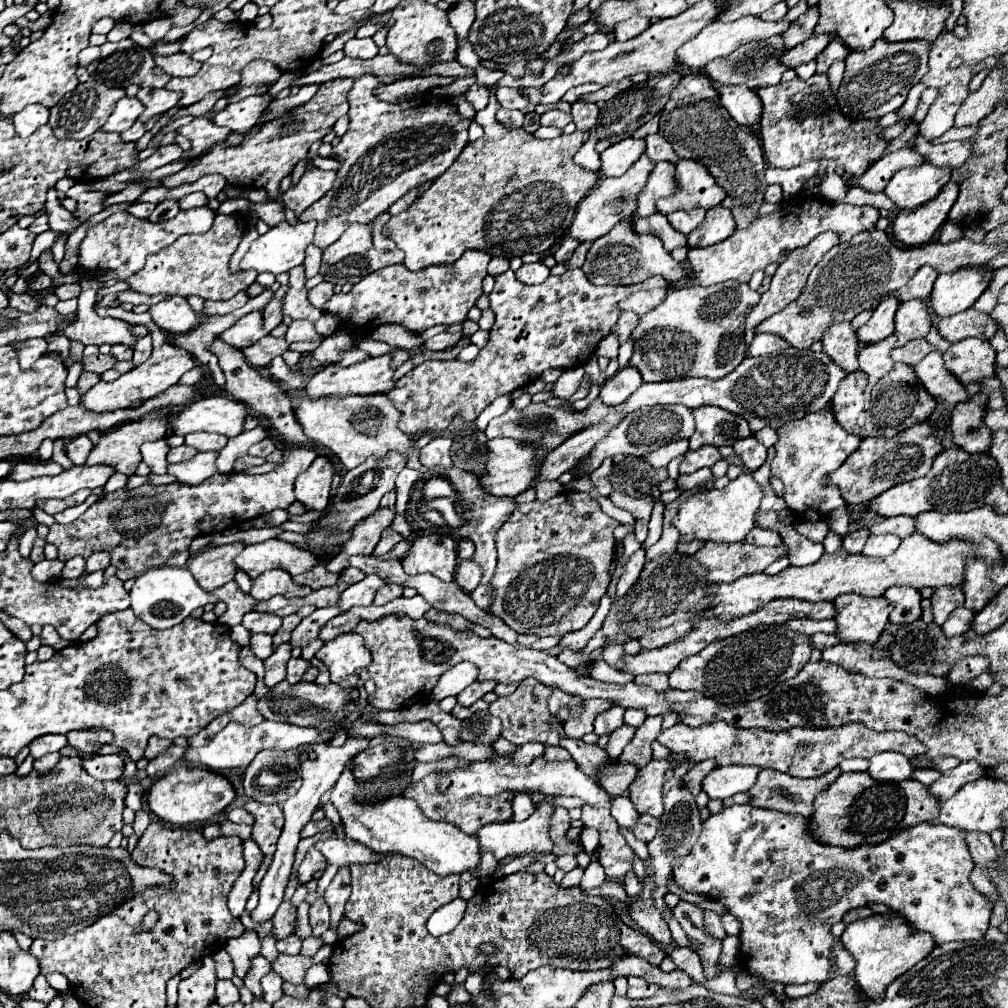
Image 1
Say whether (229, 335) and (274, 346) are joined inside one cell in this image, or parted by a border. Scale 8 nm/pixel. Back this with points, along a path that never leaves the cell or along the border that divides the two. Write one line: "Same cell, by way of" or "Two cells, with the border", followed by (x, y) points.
Two cells, with the border (243, 351), (243, 348), (248, 348), (249, 346), (252, 346), (253, 344), (255, 344), (255, 342), (258, 342), (261, 338), (264, 338), (266, 335)

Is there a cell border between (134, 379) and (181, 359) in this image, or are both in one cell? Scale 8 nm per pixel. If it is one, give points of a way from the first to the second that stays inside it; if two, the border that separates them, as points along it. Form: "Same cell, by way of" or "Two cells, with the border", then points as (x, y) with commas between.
Same cell, by way of (143, 379), (152, 374)

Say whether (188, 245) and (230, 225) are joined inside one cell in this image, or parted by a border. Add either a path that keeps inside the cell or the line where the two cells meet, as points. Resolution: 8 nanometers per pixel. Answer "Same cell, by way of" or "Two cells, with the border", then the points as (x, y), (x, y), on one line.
Same cell, by way of (208, 241), (220, 232)

